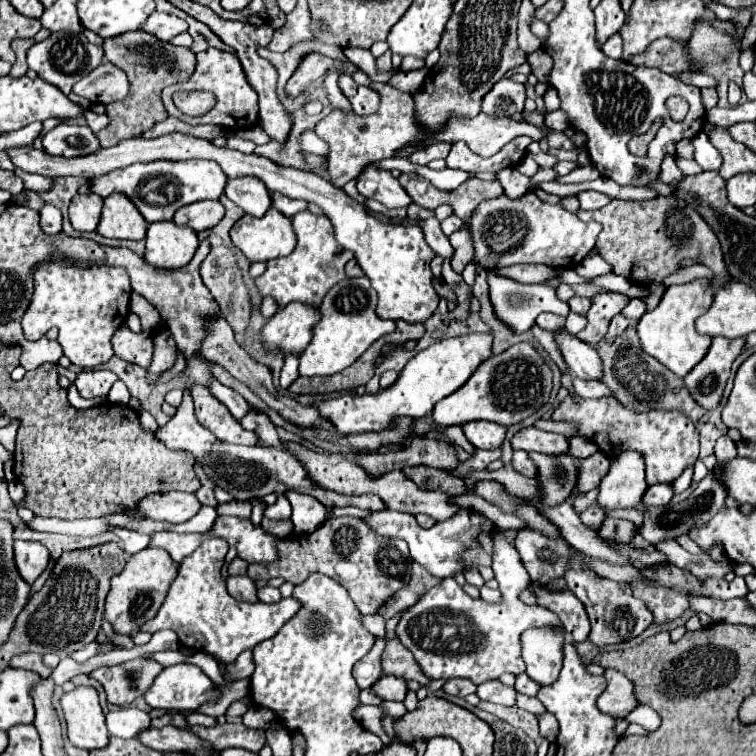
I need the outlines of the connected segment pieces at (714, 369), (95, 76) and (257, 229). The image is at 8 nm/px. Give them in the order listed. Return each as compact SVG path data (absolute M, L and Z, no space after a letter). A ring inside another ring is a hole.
M716 337L706 353L706 357L684 377L684 383L692 399L704 409L716 409L726 381L730 377L730 367L734 359L742 353L744 339Z
M104 61L92 73L88 73L84 79L80 79L72 87L72 91L80 97L90 99L92 103L100 101L100 103L108 105L108 103L122 101L128 97L130 81L120 67Z
M274 207L268 209L262 219L252 215L238 219L230 231L230 237L250 263L286 257L296 245L290 219Z

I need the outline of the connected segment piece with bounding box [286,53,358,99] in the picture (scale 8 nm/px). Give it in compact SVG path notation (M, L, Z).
M308 53L300 59L298 69L292 73L292 77L286 83L286 95L290 99L298 97L300 93L308 91L308 87L314 85L314 81L318 81L320 77L324 77L330 69L336 69L344 75L354 75L358 71L358 67L350 61L338 61L338 59L330 59L324 57L320 53Z

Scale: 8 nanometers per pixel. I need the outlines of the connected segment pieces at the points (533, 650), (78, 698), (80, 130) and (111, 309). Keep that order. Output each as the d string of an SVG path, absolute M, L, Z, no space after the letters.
M540 627L528 629L520 637L526 673L540 685L556 681L564 661L564 629Z
M80 685L68 691L60 699L66 723L68 739L80 749L100 749L108 743L108 729L104 713L98 703L98 691L88 685Z
M60 123L52 131L48 131L42 139L42 147L50 155L62 157L82 157L102 149L98 137L92 133L88 125L66 125L66 123Z
M64 261L44 263L34 275L34 297L22 317L24 337L36 341L52 327L58 327L58 343L64 355L84 369L94 369L106 363L114 351L110 337L126 321L130 301L130 281L120 267L90 267L78 269Z

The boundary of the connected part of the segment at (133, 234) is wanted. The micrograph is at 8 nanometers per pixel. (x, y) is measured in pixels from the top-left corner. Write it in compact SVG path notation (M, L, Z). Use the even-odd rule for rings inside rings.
M112 193L104 199L98 233L116 239L144 239L148 223L136 209L136 205L124 193Z

